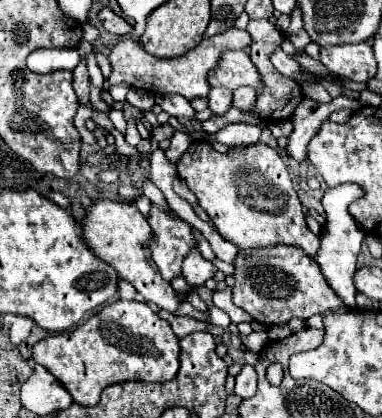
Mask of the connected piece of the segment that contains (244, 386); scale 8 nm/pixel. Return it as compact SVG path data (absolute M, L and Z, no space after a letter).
M243 365L241 373L235 377L235 393L243 399L249 399L255 395L257 389L257 373L251 365Z

